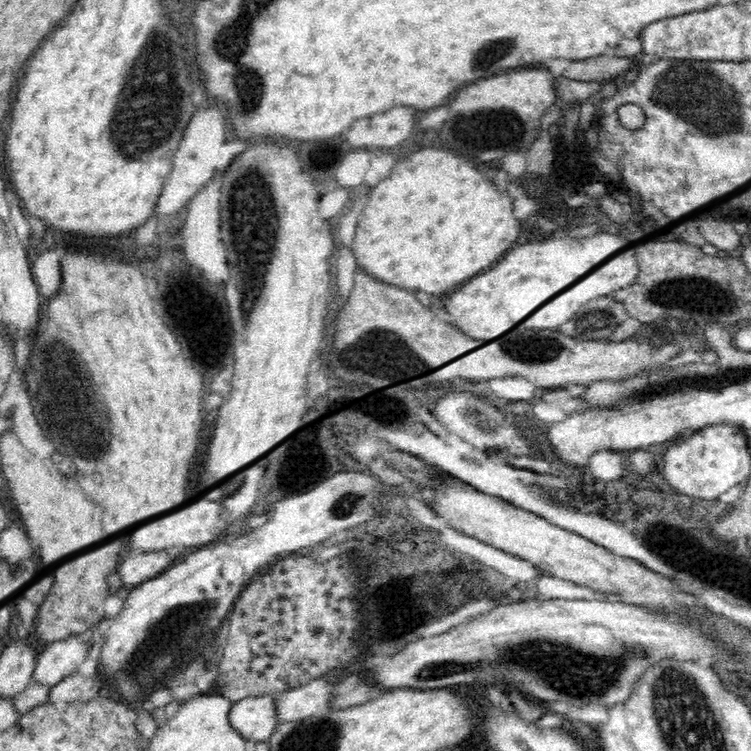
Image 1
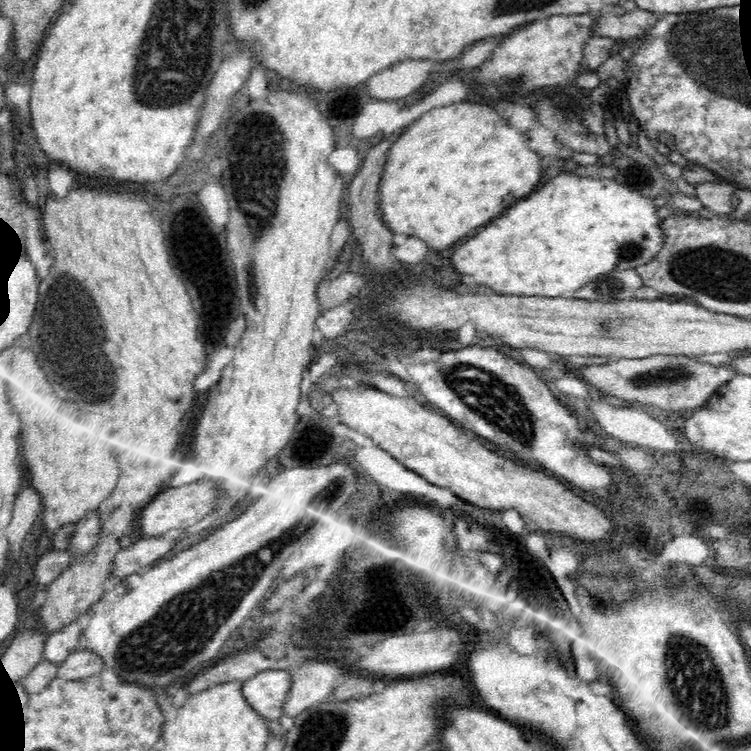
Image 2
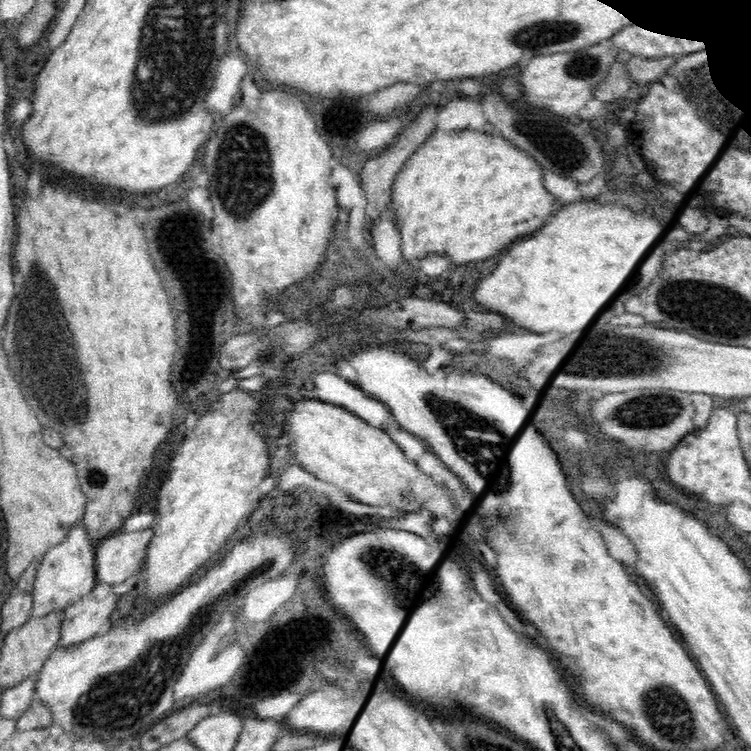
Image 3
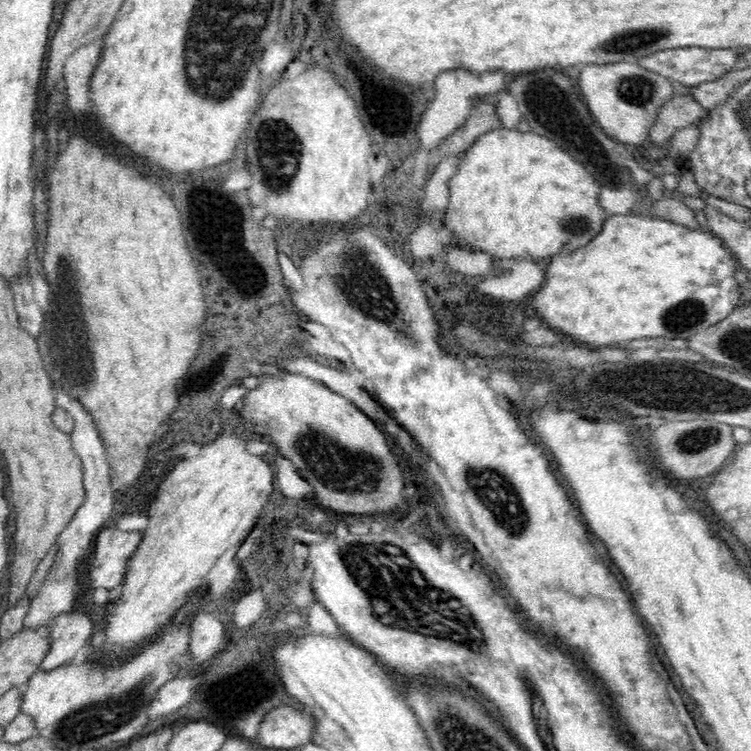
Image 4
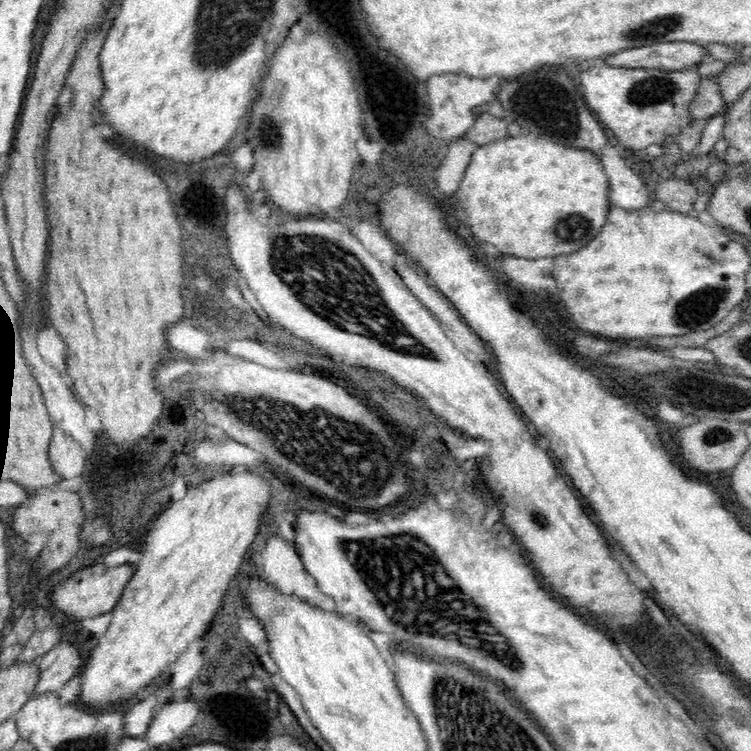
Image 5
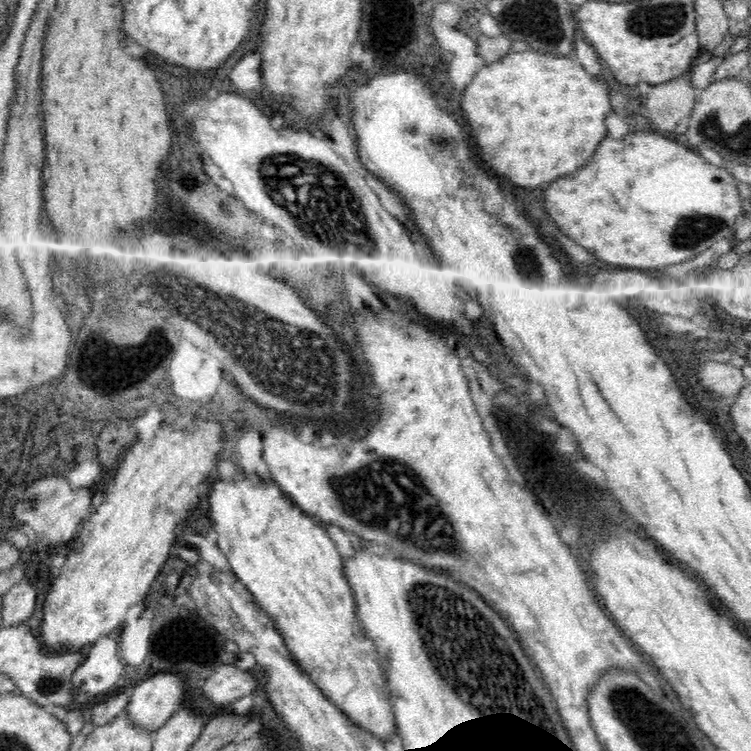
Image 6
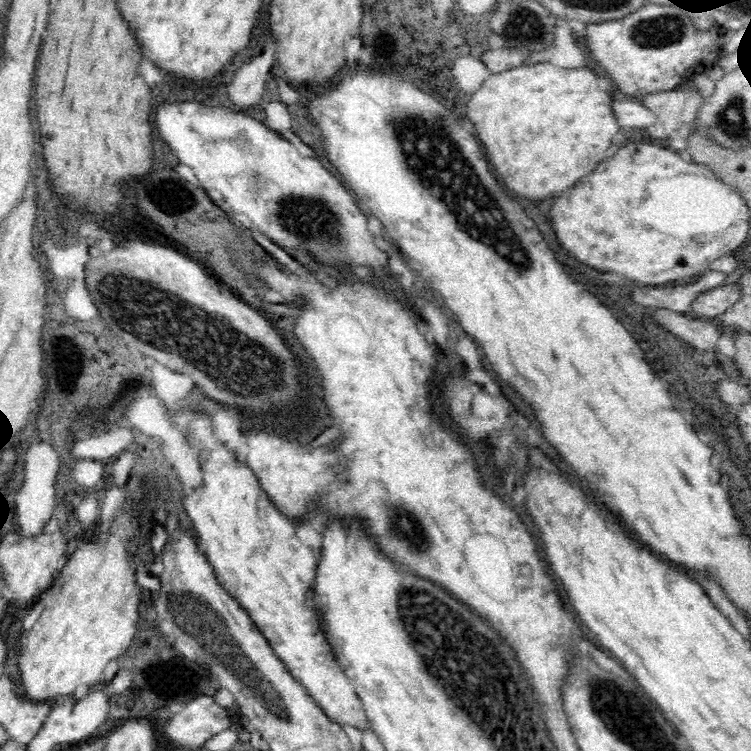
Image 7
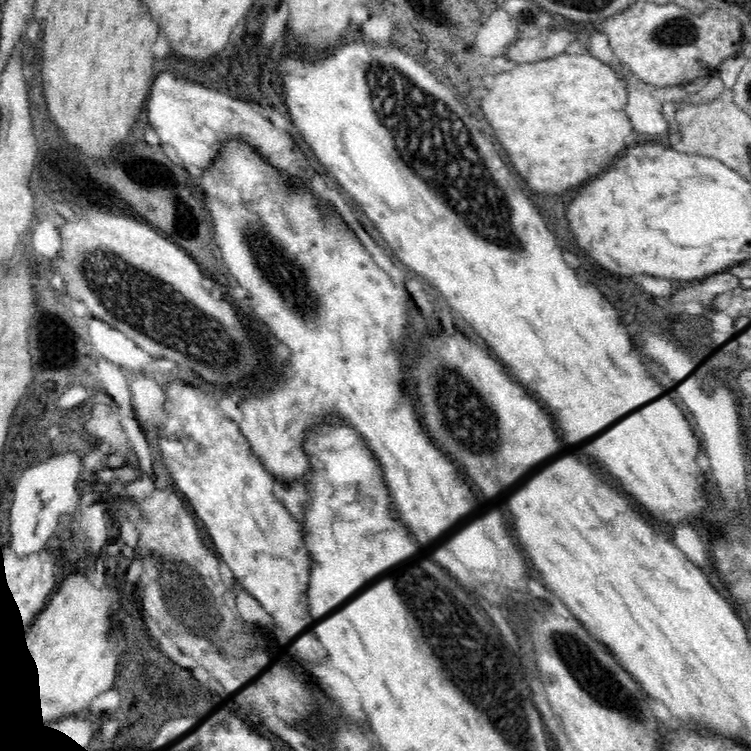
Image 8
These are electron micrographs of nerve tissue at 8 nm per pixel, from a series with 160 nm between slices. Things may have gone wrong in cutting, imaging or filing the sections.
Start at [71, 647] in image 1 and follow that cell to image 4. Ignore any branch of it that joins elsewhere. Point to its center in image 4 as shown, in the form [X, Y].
[0, 715]

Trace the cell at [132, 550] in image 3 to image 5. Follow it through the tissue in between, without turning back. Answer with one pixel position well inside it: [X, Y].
[91, 592]

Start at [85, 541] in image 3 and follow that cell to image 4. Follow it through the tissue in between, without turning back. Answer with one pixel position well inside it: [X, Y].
[68, 579]

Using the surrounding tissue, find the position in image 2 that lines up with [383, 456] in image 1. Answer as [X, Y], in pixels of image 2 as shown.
[394, 428]

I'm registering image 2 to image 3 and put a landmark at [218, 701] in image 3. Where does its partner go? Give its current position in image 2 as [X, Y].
[252, 659]

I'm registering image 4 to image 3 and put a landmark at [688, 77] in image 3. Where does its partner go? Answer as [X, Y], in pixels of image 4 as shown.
[723, 109]

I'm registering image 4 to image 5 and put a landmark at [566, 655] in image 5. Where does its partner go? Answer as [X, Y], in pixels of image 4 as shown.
[546, 654]

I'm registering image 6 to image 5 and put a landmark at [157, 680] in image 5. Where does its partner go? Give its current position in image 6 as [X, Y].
[135, 603]

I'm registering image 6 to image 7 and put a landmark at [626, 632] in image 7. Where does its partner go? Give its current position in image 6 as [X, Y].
[634, 610]

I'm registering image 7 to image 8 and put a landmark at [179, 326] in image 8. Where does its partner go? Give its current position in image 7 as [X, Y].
[176, 321]

